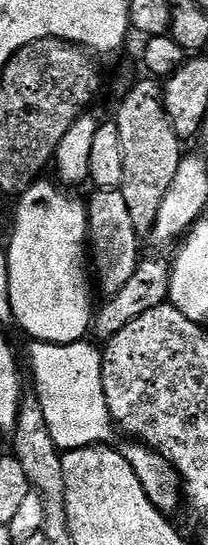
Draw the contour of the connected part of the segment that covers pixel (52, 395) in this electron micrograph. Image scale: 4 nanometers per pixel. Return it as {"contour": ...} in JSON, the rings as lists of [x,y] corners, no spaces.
{"contour":[[[35,342],[30,345],[31,348],[31,372],[35,375],[35,392],[39,395],[39,412],[43,415],[43,424],[47,427],[46,435],[53,441],[59,450],[70,450],[72,448],[90,448],[98,445],[107,435],[110,434],[111,428],[113,432],[113,421],[111,411],[107,408],[107,399],[105,398],[105,390],[103,389],[103,353],[97,347],[90,348],[87,342],[78,344],[44,344]]]}

